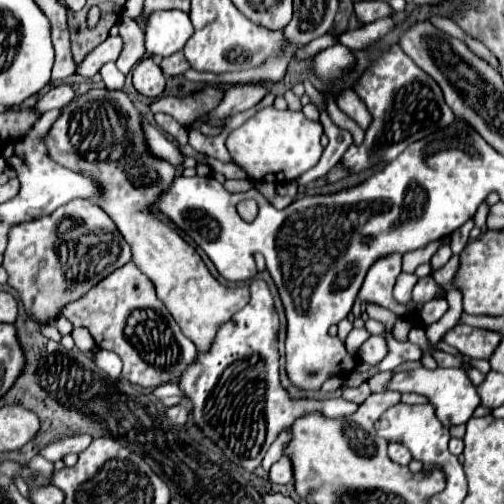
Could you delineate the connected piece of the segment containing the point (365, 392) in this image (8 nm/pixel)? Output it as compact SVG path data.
M363 382L361 386L355 386L355 388L343 388L343 398L351 400L355 404L361 404L369 394L371 394L371 390L369 390L367 382Z

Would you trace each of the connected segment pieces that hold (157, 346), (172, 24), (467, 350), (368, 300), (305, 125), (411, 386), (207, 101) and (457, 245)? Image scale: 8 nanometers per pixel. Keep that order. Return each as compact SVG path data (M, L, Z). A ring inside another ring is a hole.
M125 264L95 284L83 298L69 302L61 314L73 326L89 328L99 348L119 354L123 360L123 378L143 388L157 388L165 382L175 382L181 370L195 360L197 348L183 336L181 328L167 312L165 304L155 296L153 282L133 264ZM133 314L133 334L125 334L127 318Z
M179 10L151 12L145 24L145 50L147 54L171 56L185 46L191 34L193 26L189 14Z
M457 324L445 338L449 346L455 346L463 356L475 358L475 360L489 360L493 350L501 342L501 334L495 334L491 330L483 328L471 328Z
M387 256L381 258L381 262L375 262L371 270L367 272L367 278L359 290L359 300L365 304L377 304L383 306L398 316L403 316L405 312L417 313L423 307L423 304L411 302L408 305L399 304L393 298L393 286L397 276L401 274L401 256Z
M267 106L249 118L243 126L231 130L227 134L225 146L233 162L243 168L251 180L277 184L297 180L307 170L317 166L324 150L319 142L321 136L323 126L317 120L305 118L303 112L275 110L273 106Z
M417 368L411 372L393 372L387 390L395 392L417 392L423 394L431 400L431 404L437 410L437 418L443 422L443 426L453 426L453 424L463 424L471 418L473 410L479 406L479 396L475 394L475 386L469 382L467 374L459 368Z
M205 88L203 92L197 92L197 94L191 94L191 96L185 96L185 98L173 98L173 96L167 96L167 98L157 98L151 102L151 112L157 114L157 112L165 112L169 116L173 116L177 122L181 124L189 124L193 122L195 118L199 116L205 116L207 112L211 112L223 98L223 92L217 90L217 88Z
M471 218L469 222L465 222L465 226L463 226L463 228L457 229L451 234L450 247L453 255L460 255L463 251L469 241L470 231L473 226L475 226L475 224L473 224L473 218Z

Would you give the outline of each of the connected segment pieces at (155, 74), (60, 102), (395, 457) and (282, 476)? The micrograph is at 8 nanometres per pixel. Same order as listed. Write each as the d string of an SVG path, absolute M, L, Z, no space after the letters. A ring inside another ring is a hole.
M143 58L133 70L133 86L139 94L157 98L165 88L165 76L153 58Z
M59 84L59 86L53 86L53 88L51 88L35 106L37 106L39 112L63 108L73 96L75 96L73 86L69 86L69 84Z
M389 444L389 458L393 460L393 462L397 462L397 464L403 464L403 466L407 466L409 462L411 462L411 452L403 446L403 444Z
M281 458L279 462L275 462L271 466L271 472L269 472L271 484L289 484L291 480L293 480L293 470L291 470L291 464L287 462L287 458Z

